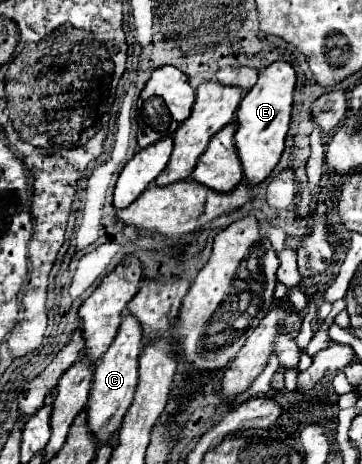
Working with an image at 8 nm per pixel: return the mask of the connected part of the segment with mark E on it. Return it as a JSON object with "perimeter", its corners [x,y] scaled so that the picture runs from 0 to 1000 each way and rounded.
{"perimeter":[[[768,131],[718,153],[713,179],[663,218],[663,231],[652,239],[646,308],[685,399],[724,394],[773,347],[773,334],[785,325],[785,300],[796,287],[796,265],[801,265],[812,183],[818,183],[818,157],[807,140]]]}

